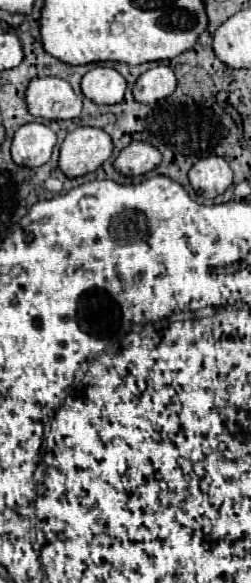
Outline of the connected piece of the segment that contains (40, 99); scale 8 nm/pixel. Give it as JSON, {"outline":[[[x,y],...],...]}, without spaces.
{"outline":[[[32,78],[26,88],[28,110],[44,120],[72,120],[82,110],[82,100],[62,78]]]}

